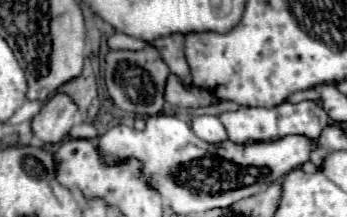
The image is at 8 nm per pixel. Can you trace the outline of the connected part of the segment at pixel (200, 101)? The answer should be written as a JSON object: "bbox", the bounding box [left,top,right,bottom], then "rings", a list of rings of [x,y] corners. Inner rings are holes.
{"bbox":[165,74,217,108],"rings":[[[171,74],[167,80],[165,100],[179,108],[203,108],[217,102],[217,98],[211,92],[203,88],[195,88],[195,86],[185,86],[181,78],[175,74]]]}

